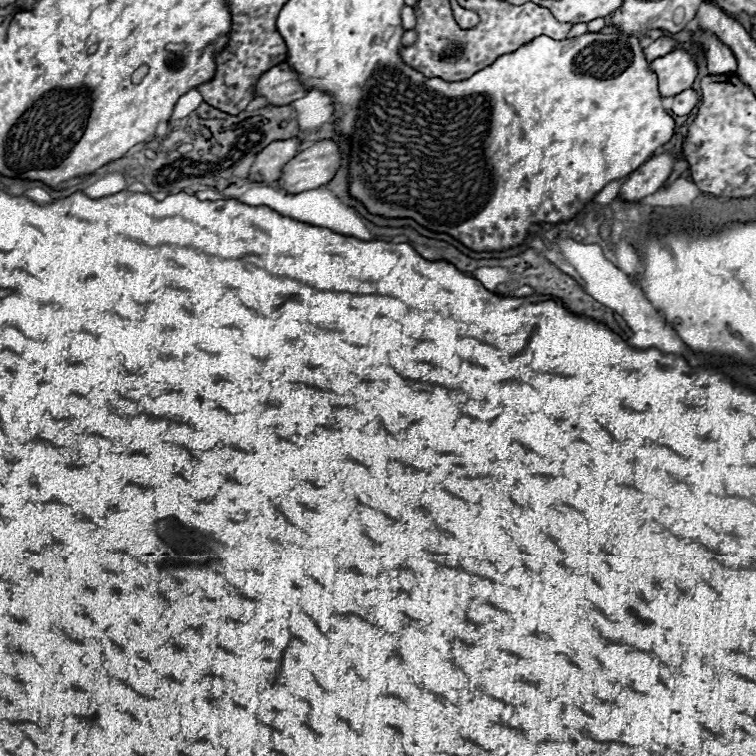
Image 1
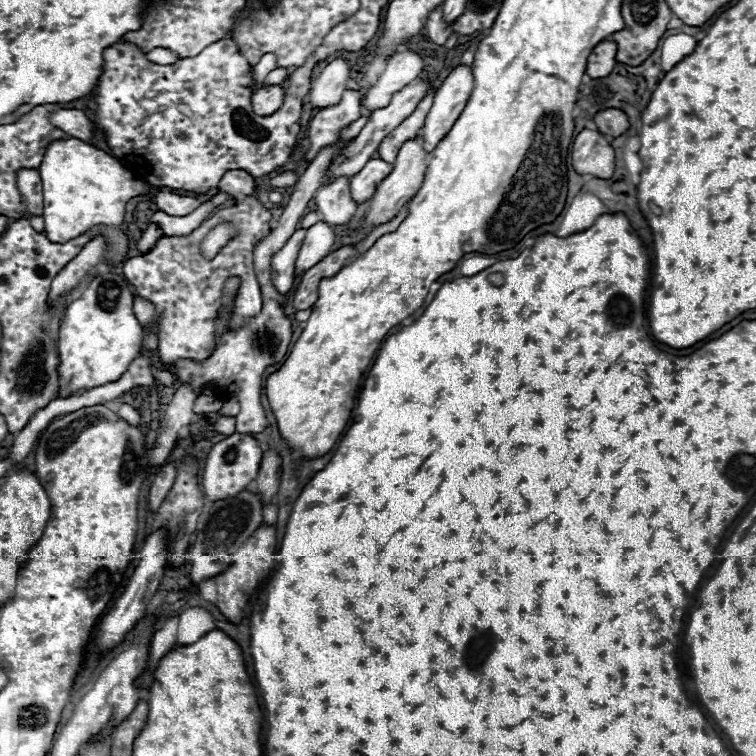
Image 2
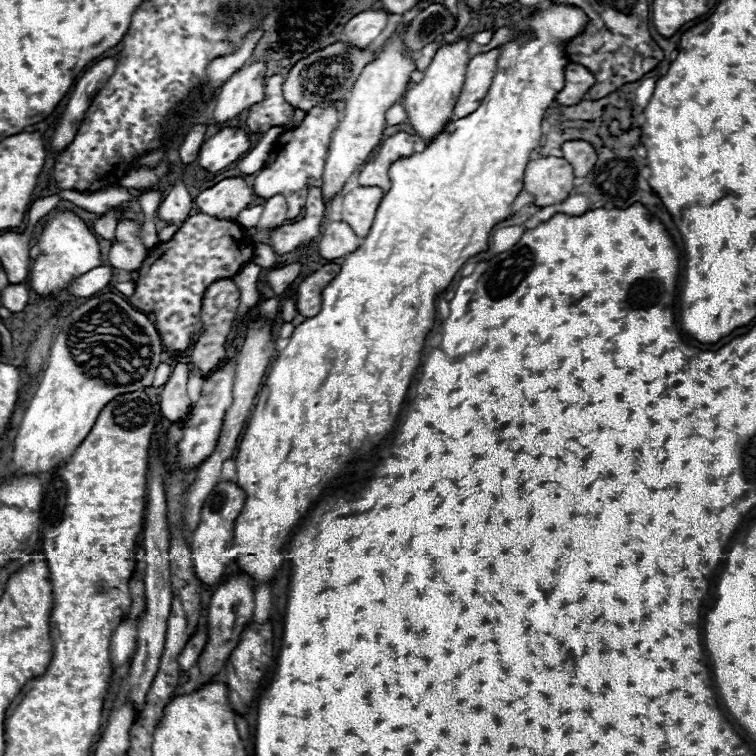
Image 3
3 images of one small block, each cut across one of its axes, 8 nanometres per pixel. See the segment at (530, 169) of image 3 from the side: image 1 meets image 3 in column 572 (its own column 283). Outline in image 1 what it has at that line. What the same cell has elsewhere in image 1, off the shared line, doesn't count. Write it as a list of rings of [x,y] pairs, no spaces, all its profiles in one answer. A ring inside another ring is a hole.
[[[320,140],[314,146],[302,150],[290,160],[282,172],[282,190],[294,194],[306,188],[320,188],[328,184],[336,170],[342,166],[342,148],[338,140]]]

